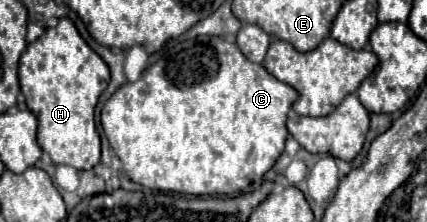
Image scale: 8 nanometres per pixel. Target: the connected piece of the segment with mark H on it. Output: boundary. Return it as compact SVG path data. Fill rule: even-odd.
M59 19L59 25L53 29L45 29L45 33L35 41L29 43L25 53L19 61L19 83L21 93L25 95L29 111L37 117L37 143L39 147L49 153L51 161L55 165L71 165L77 171L89 171L99 163L101 157L101 141L95 129L93 109L97 105L97 99L101 91L109 83L109 67L107 63L81 39L75 25L69 19Z

